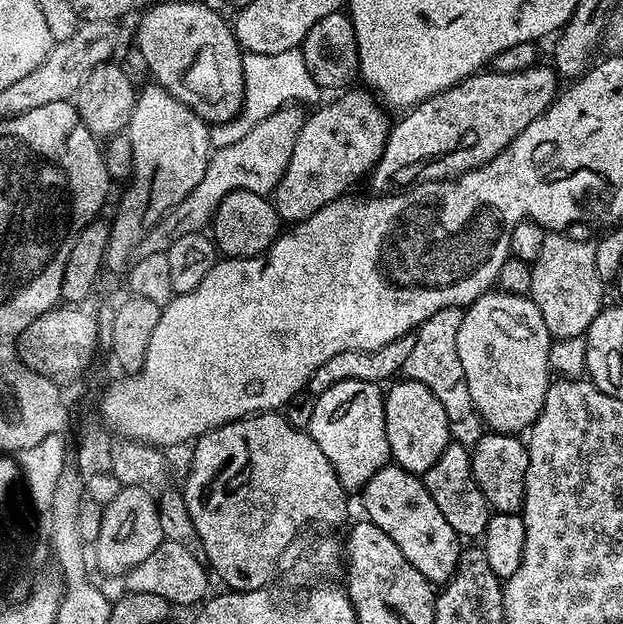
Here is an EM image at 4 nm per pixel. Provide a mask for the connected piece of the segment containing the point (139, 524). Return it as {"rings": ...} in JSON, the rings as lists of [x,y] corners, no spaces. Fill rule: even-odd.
{"rings":[[[124,485],[118,491],[114,505],[120,508],[120,521],[124,526],[121,529],[106,527],[98,531],[98,539],[94,543],[96,565],[102,572],[117,579],[123,578],[164,542],[162,525],[159,523],[160,506],[157,498],[152,498],[150,490],[143,485]]]}

